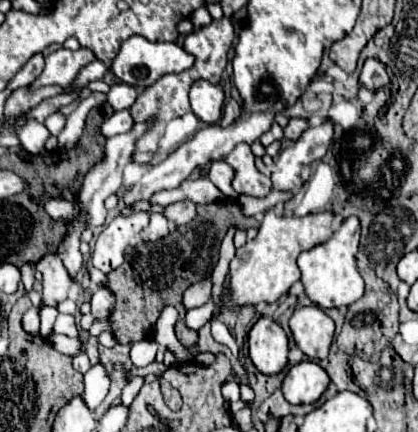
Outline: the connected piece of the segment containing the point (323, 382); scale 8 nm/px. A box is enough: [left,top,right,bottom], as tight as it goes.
[283,362,329,404]

